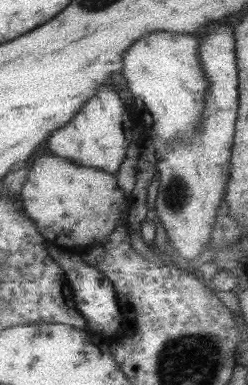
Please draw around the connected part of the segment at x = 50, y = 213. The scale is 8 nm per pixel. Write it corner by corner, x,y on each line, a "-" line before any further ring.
48,154
32,162
18,198
21,209
35,224
37,232
50,241
60,235
68,237
70,250
101,245
121,219
126,225
126,214
129,213
129,203
118,188
115,175
78,166
63,157

